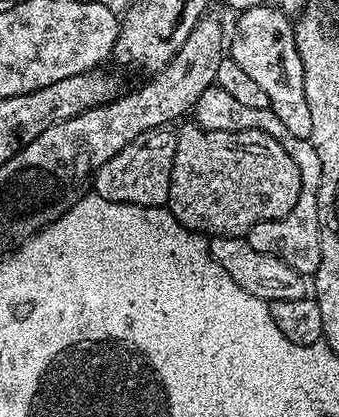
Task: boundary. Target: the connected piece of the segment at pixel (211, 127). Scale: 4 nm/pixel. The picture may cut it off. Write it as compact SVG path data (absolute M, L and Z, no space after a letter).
M215 85L206 89L202 97L198 97L194 108L194 122L207 131L261 131L274 137L274 141L278 141L278 145L282 145L282 149L286 149L286 153L294 157L294 165L298 165L298 173L302 177L298 205L294 205L294 209L290 209L286 217L274 221L262 221L254 225L248 231L246 238L248 244L258 253L278 257L278 261L286 261L286 265L290 265L290 269L294 269L300 275L315 276L322 257L320 222L318 221L318 189L322 181L322 160L318 158L318 149L314 149L311 139L294 137L294 133L290 133L290 129L286 129L286 125L278 121L271 107L249 109L235 97L230 97L226 89Z

